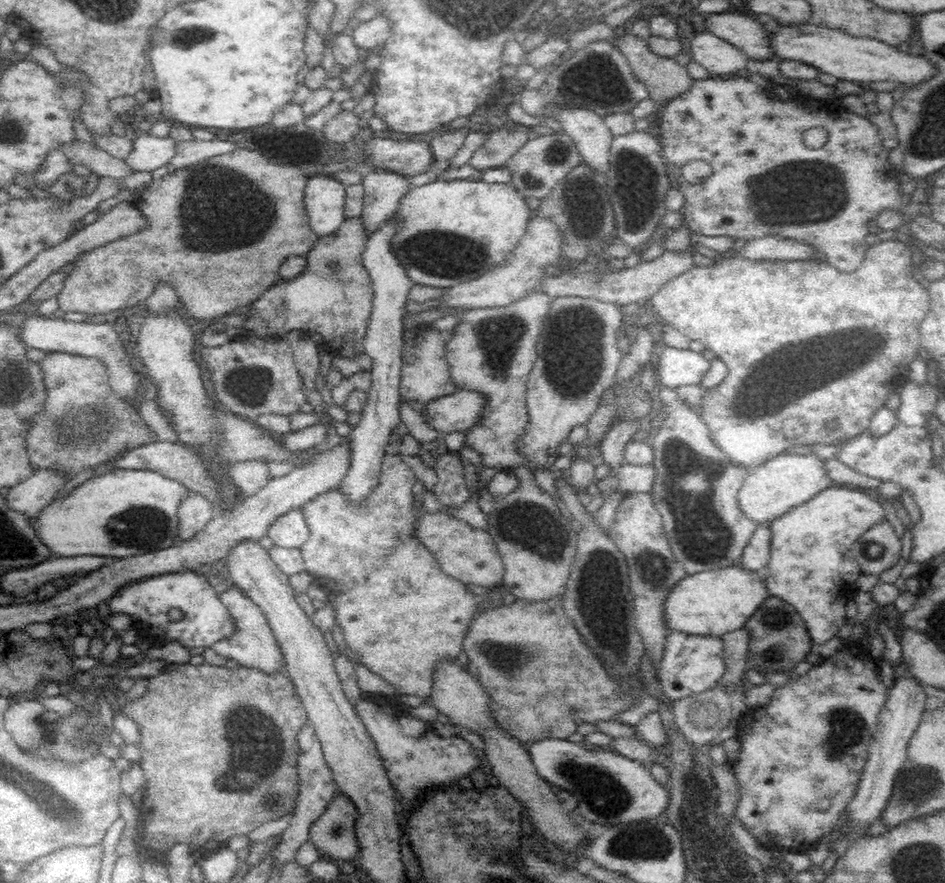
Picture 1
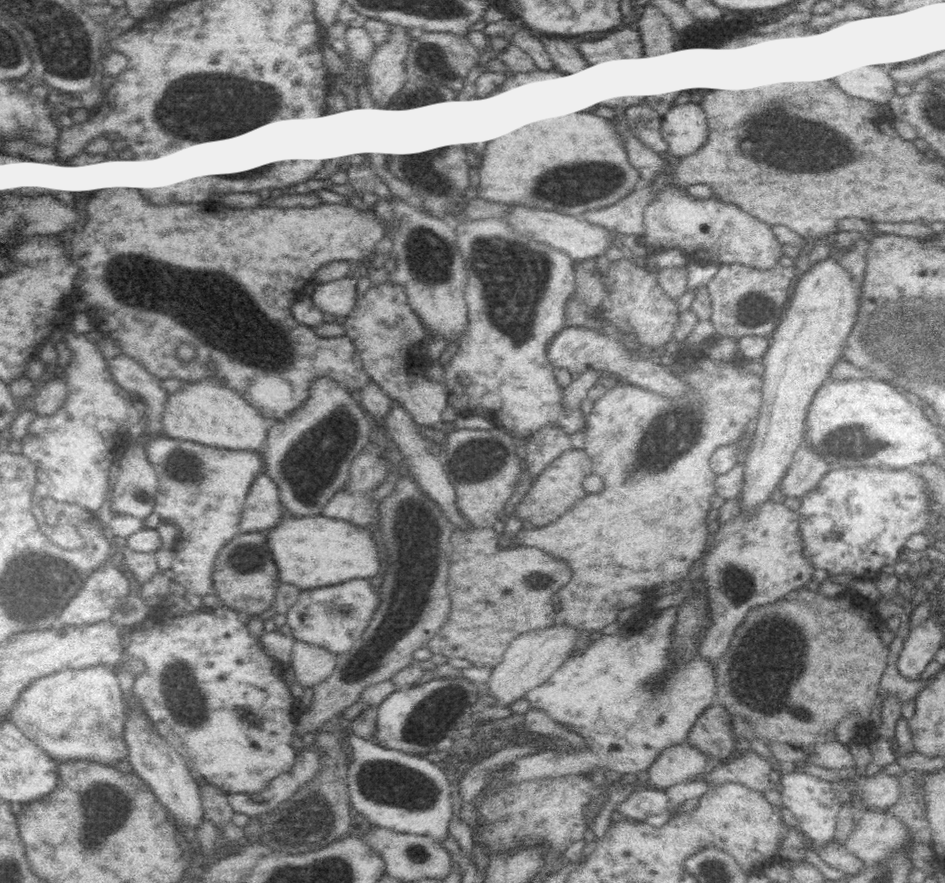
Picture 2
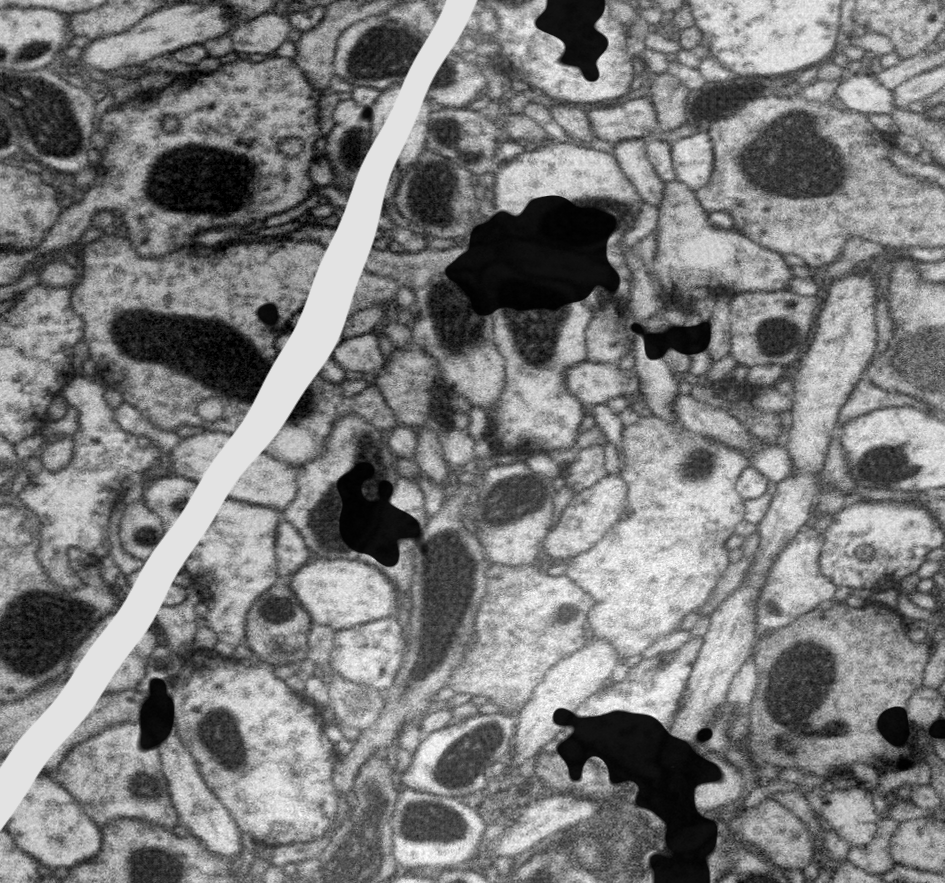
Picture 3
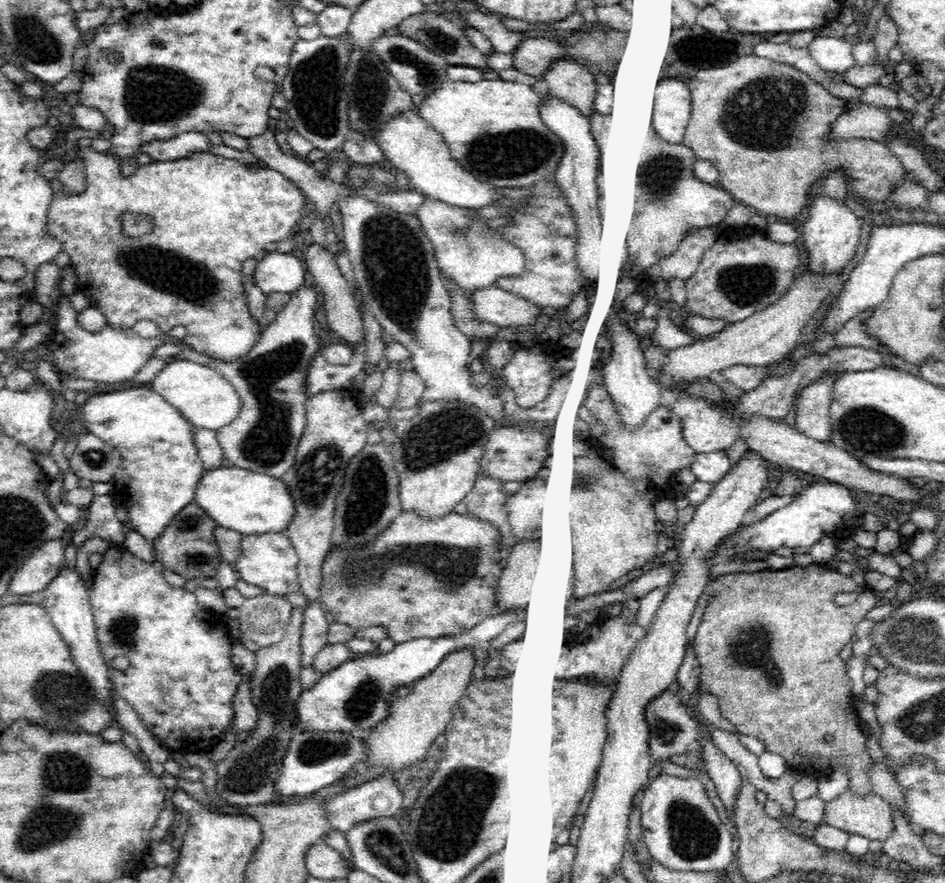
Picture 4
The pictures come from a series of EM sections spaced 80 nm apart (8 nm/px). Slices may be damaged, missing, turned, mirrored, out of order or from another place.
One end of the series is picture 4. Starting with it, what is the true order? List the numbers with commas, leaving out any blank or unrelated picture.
4, 1, 3, 2

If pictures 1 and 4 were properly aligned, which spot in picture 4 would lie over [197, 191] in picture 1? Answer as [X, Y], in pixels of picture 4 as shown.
[796, 94]

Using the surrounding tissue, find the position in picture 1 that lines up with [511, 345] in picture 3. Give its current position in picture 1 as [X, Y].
[523, 369]

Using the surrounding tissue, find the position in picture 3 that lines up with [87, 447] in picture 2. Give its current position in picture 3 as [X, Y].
[90, 495]

